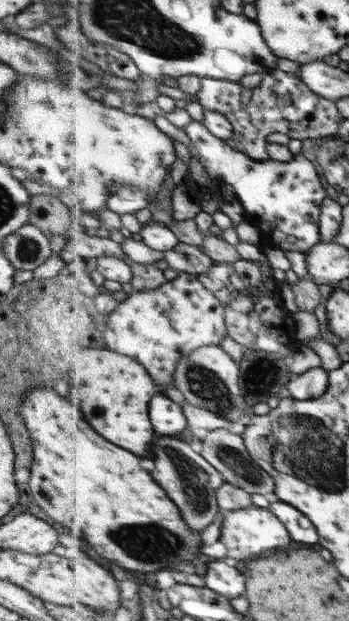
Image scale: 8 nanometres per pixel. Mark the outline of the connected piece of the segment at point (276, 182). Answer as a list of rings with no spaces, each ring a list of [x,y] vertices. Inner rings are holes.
[[[191,120],[181,128],[197,149],[198,159],[205,165],[209,177],[219,177],[221,184],[229,185],[233,196],[241,205],[247,219],[259,227],[261,223],[271,227],[270,243],[279,249],[306,252],[321,242],[320,215],[327,193],[317,175],[315,165],[298,153],[291,161],[277,161],[265,157],[256,160],[245,152],[231,149],[224,140],[216,137],[207,125]]]

